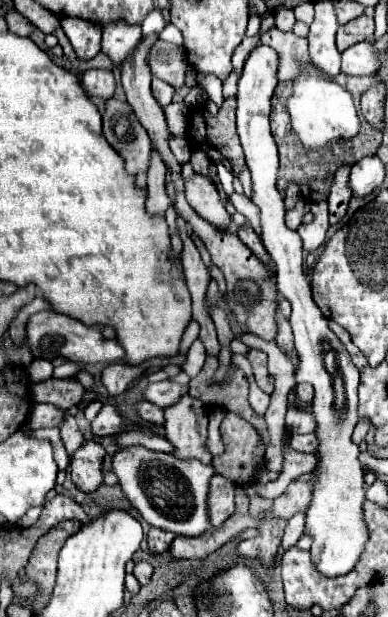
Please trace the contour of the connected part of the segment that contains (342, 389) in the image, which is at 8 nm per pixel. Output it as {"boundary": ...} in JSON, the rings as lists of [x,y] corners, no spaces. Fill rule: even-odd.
{"boundary":[[[259,45],[253,49],[249,59],[245,61],[239,91],[237,91],[237,133],[241,137],[241,145],[245,151],[247,167],[253,179],[253,197],[251,201],[261,209],[261,239],[275,263],[275,279],[277,289],[283,297],[291,301],[293,313],[289,317],[295,337],[295,351],[299,357],[299,365],[295,369],[295,381],[307,381],[315,387],[315,397],[311,403],[311,415],[315,417],[317,429],[317,467],[313,471],[311,483],[311,501],[305,511],[305,535],[313,539],[311,545],[311,563],[325,577],[341,577],[353,571],[361,551],[369,539],[369,531],[363,519],[363,503],[365,503],[365,471],[359,463],[359,445],[351,441],[353,427],[357,423],[357,385],[359,371],[353,367],[349,353],[335,337],[335,333],[327,327],[325,315],[313,303],[309,279],[303,275],[303,249],[301,237],[297,231],[285,225],[285,209],[283,197],[279,195],[277,183],[277,145],[269,129],[269,111],[271,97],[277,85],[277,51]]]}

